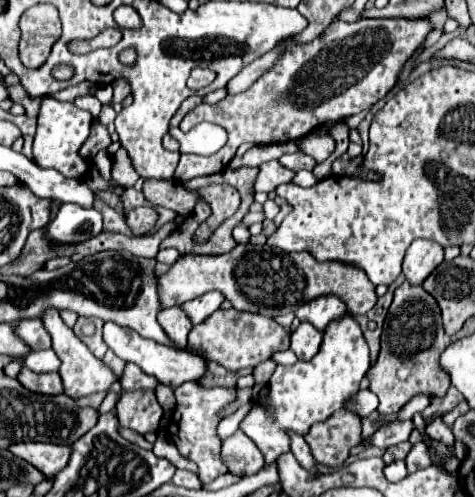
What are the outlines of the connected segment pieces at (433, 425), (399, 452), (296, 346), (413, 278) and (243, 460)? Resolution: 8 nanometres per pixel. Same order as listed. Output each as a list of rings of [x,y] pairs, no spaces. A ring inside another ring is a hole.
[[[441,416],[433,418],[433,420],[427,424],[427,434],[429,434],[431,438],[435,438],[435,440],[441,440],[441,442],[449,444],[449,446],[455,444],[455,438],[453,438],[453,434],[451,434],[451,426],[449,426]]]
[[[401,442],[401,444],[389,446],[389,448],[385,450],[385,454],[383,454],[383,462],[385,462],[385,464],[391,464],[391,462],[395,462],[395,460],[405,458],[407,452],[409,452],[409,448],[411,448],[411,442]]]
[[[301,322],[295,332],[291,332],[291,350],[297,354],[299,360],[311,360],[321,346],[323,334],[311,326],[309,322]]]
[[[415,240],[403,260],[405,280],[413,286],[421,286],[425,276],[429,276],[443,262],[443,248],[433,240]]]
[[[239,430],[223,442],[221,460],[225,460],[225,466],[231,474],[241,476],[241,478],[243,476],[253,476],[263,468],[263,454]]]

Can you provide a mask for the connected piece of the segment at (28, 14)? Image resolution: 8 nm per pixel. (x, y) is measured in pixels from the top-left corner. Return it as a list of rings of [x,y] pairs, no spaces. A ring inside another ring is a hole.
[[[51,4],[35,5],[23,13],[19,26],[22,33],[19,43],[19,60],[27,68],[39,68],[49,58],[51,44],[54,44],[61,36],[62,29],[58,11]]]

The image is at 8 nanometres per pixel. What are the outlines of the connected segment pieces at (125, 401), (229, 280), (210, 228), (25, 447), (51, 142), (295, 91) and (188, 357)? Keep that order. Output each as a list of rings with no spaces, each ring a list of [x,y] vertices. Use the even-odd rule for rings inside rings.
[[[151,390],[123,392],[117,400],[117,418],[123,428],[131,428],[139,434],[157,432],[161,420],[161,406]]]
[[[251,244],[237,246],[233,248],[233,252],[221,256],[179,256],[171,270],[159,276],[157,282],[163,308],[183,304],[211,290],[219,290],[233,304],[235,310],[263,314],[269,318],[291,314],[301,304],[307,304],[309,300],[327,294],[335,294],[337,298],[341,298],[347,306],[347,312],[353,316],[367,314],[377,302],[375,286],[369,282],[365,272],[357,270],[355,266],[341,262],[317,262],[309,252],[289,254],[269,246],[255,248]],[[275,276],[289,276],[283,278],[285,288],[275,282]]]
[[[213,184],[213,186],[203,188],[199,194],[209,202],[209,206],[213,210],[213,214],[199,226],[194,235],[197,242],[203,242],[209,239],[221,222],[225,222],[229,216],[233,216],[237,212],[239,192],[227,184],[221,184],[221,186]]]
[[[21,442],[21,444],[13,444],[13,448],[9,448],[9,450],[15,456],[33,464],[47,478],[61,472],[61,468],[65,468],[65,464],[69,462],[69,456],[71,456],[71,446],[43,444],[43,442]]]
[[[41,98],[39,118],[37,118],[37,134],[33,142],[33,162],[39,168],[55,168],[63,176],[71,176],[81,180],[93,166],[93,162],[85,160],[81,156],[81,144],[85,144],[89,136],[89,128],[93,122],[93,116],[89,112],[79,110],[73,102],[59,102],[55,98]]]
[[[361,18],[355,24],[345,24],[335,20],[319,38],[311,44],[291,44],[279,62],[267,70],[251,88],[241,94],[229,94],[217,104],[199,104],[181,120],[181,130],[191,130],[199,122],[215,122],[227,130],[225,146],[211,156],[183,154],[175,170],[175,180],[191,180],[197,176],[209,176],[227,168],[233,160],[237,148],[241,144],[277,144],[295,138],[303,138],[313,128],[321,126],[327,120],[347,118],[369,110],[375,102],[379,102],[397,82],[397,74],[401,72],[407,58],[415,52],[417,44],[423,44],[427,34],[433,30],[429,18]]]
[[[105,322],[103,340],[121,360],[137,364],[143,372],[155,376],[161,384],[165,384],[169,388],[177,388],[177,386],[181,386],[185,382],[191,382],[191,380],[203,380],[207,376],[207,372],[209,372],[207,362],[201,356],[195,356],[195,354],[191,354],[187,350],[175,350],[175,348],[159,344],[155,340],[141,338],[135,330],[127,328],[127,326],[119,326],[115,322]]]

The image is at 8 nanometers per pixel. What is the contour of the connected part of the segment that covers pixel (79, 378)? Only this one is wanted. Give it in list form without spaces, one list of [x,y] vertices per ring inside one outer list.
[[[49,308],[43,316],[41,316],[47,332],[51,334],[53,338],[53,350],[57,352],[59,360],[61,360],[61,368],[59,368],[59,374],[61,374],[61,380],[63,380],[63,388],[65,388],[65,394],[67,396],[73,396],[75,400],[77,398],[83,398],[83,396],[89,396],[89,394],[95,394],[95,392],[107,392],[111,388],[113,382],[119,382],[119,376],[115,376],[115,372],[105,366],[101,360],[97,360],[87,344],[83,340],[79,340],[75,336],[75,332],[71,328],[65,326],[65,322],[61,320],[59,312]]]

